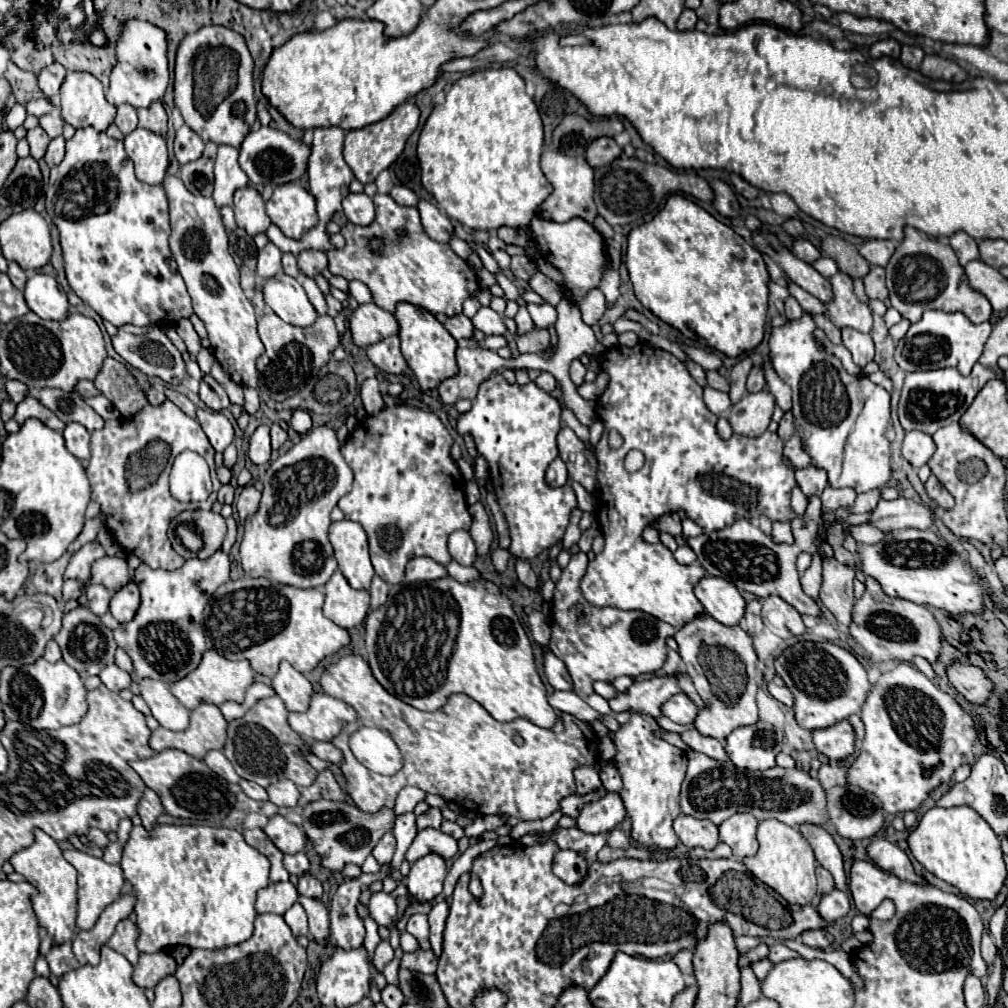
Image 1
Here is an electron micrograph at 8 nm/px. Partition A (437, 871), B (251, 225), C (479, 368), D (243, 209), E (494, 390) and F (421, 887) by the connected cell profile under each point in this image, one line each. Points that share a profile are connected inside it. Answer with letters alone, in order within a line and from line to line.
A F
B D
C
E

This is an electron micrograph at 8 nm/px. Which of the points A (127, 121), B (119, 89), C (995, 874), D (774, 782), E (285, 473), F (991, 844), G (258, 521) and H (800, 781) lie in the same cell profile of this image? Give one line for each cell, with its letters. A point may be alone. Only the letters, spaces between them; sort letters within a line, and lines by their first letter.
A
B
C F
D H
E G

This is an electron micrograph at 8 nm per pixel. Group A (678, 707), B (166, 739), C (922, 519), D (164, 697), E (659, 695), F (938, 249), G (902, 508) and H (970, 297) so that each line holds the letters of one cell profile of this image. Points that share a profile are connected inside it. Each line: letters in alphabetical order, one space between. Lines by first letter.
A
B
C G
D
E
F H

